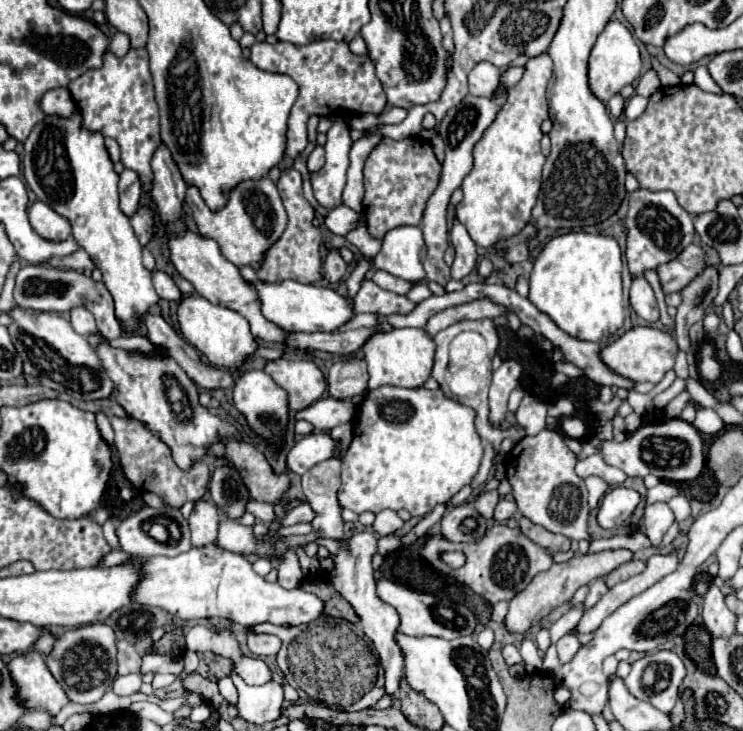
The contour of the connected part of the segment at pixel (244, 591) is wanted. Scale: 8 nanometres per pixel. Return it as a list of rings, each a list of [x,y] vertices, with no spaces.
[[[218,546],[190,548],[174,558],[152,556],[144,558],[144,576],[134,590],[138,604],[158,606],[182,620],[196,618],[228,618],[242,626],[256,626],[262,622],[278,626],[300,626],[324,616],[324,602],[302,590],[286,590],[280,584],[266,582],[252,570],[252,564],[234,552],[226,552]]]

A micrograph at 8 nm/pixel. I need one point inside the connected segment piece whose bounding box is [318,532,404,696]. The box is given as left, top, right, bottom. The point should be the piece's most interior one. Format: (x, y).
(353, 577)

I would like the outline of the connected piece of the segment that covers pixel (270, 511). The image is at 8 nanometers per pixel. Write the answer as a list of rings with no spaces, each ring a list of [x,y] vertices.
[[[250,500],[248,502],[248,512],[252,512],[258,520],[262,520],[264,524],[270,524],[276,520],[276,514],[274,514],[274,508],[272,504],[266,504],[266,502],[256,502],[256,500]]]

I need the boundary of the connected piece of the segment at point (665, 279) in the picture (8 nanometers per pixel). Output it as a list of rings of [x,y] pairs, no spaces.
[[[690,244],[680,256],[658,268],[664,292],[670,294],[684,290],[704,270],[704,266],[706,266],[704,250],[696,244]]]

